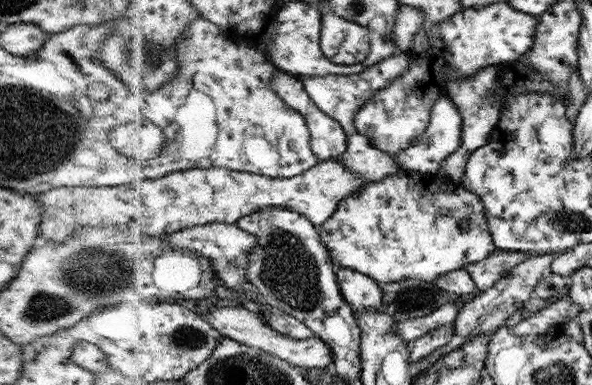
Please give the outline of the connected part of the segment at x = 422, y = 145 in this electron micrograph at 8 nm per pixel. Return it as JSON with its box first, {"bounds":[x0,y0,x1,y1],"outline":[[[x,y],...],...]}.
{"bounds":[392,94,464,173],"outline":[[[442,94],[432,108],[428,131],[419,136],[412,147],[397,153],[392,160],[396,162],[400,170],[414,170],[422,173],[438,172],[443,167],[444,161],[462,146],[463,125],[464,118],[461,117],[460,109],[448,94]]]}

